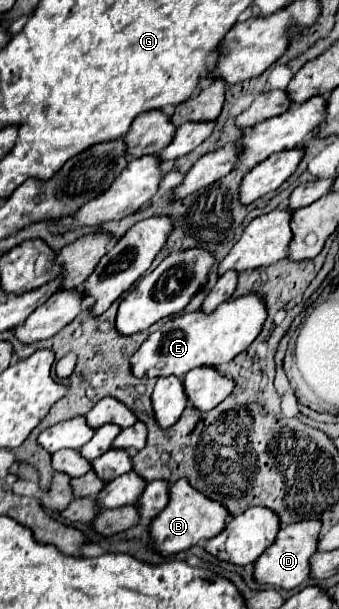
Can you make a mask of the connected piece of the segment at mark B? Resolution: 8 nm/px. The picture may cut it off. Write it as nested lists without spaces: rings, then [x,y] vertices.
[[[178,480],[176,484],[170,486],[168,506],[150,524],[150,536],[154,540],[154,548],[162,556],[184,552],[194,544],[210,540],[212,536],[220,534],[226,528],[228,516],[230,516],[228,508],[224,508],[222,504],[216,504],[216,500],[208,500],[208,496],[192,488],[188,480]]]

